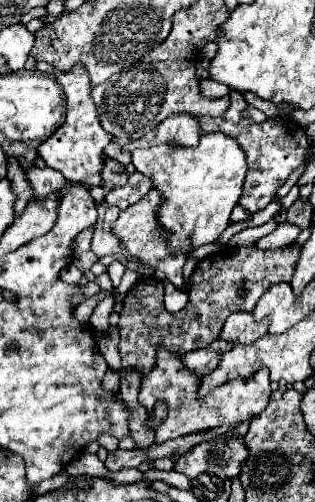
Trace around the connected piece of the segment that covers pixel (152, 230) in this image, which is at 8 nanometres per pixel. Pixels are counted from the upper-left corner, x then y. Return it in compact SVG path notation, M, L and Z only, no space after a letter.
M150 190L142 200L138 200L134 206L128 206L126 210L120 212L118 220L112 226L112 232L118 236L120 242L124 242L126 250L130 252L132 258L136 258L140 264L152 270L160 270L166 274L166 278L176 286L182 288L182 266L186 262L186 256L166 256L166 248L162 248L162 232L158 232L158 226L154 224L154 208L158 208L158 192Z

